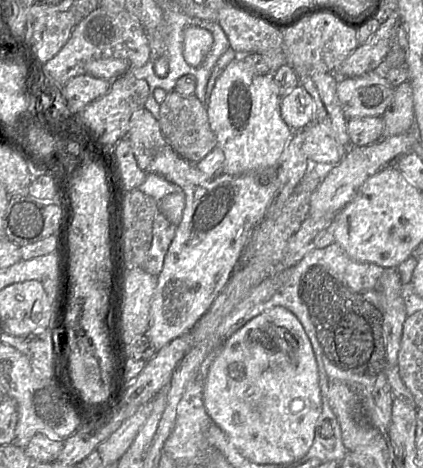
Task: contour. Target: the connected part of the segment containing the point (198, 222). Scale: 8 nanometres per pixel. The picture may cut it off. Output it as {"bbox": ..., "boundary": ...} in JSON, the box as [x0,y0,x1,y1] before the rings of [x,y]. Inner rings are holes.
{"bbox":[145,144,279,352],"boundary":[[[169,144],[157,153],[150,164],[149,172],[157,173],[167,181],[180,186],[186,200],[182,220],[176,228],[164,266],[157,277],[157,286],[151,301],[150,323],[145,335],[158,352],[174,339],[191,332],[225,288],[239,268],[241,254],[255,228],[265,218],[267,209],[278,189],[279,180],[278,167],[238,176],[223,173],[215,179],[209,179],[197,169],[196,164],[181,157]]]}

